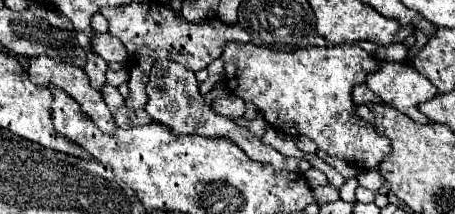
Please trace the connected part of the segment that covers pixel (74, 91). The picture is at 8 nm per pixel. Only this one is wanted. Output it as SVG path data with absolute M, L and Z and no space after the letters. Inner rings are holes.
M36 56L36 58L30 58L28 76L34 84L40 84L40 86L54 84L62 88L82 106L82 110L96 122L96 126L102 132L106 134L114 132L116 122L102 94L90 86L86 72L82 68L74 64L66 64L66 62L54 62L48 56Z

